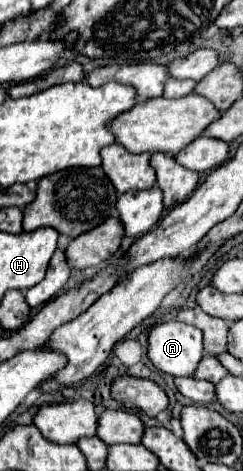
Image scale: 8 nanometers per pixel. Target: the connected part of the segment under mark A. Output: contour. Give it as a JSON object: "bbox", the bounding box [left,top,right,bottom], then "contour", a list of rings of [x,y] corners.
{"bbox":[148,320,202,376],"contour":[[[178,320],[162,322],[150,330],[148,356],[160,372],[166,372],[170,376],[192,376],[198,368],[198,362],[202,360],[202,330]]]}

